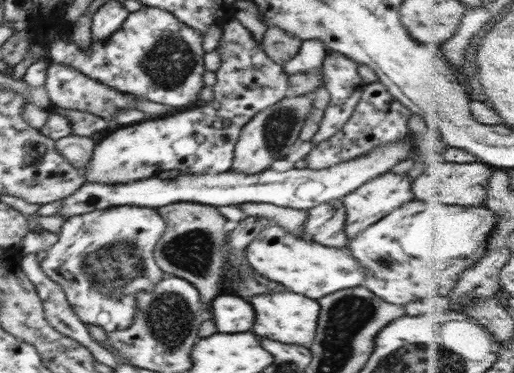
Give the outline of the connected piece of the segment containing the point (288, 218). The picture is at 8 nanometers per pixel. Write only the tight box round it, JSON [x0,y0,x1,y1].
[239,203,308,239]

